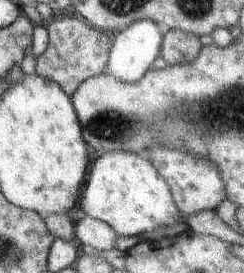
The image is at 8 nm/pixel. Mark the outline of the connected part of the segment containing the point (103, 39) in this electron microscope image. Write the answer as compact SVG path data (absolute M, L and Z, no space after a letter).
M57 16L47 27L48 49L36 59L36 74L44 79L52 79L62 87L62 91L72 96L86 80L105 72L108 51L112 46L112 36L86 25L76 17Z

